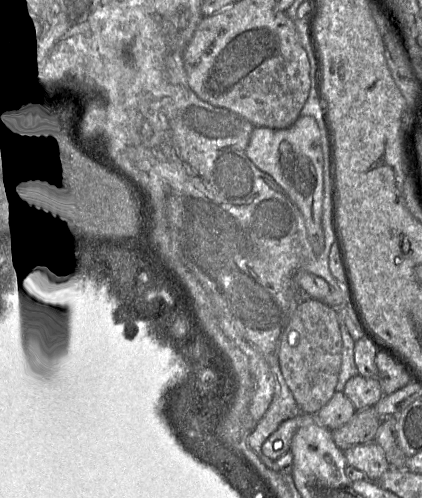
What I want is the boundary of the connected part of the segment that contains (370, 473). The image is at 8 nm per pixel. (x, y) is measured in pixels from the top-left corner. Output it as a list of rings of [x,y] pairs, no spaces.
[[[376,441],[355,445],[343,453],[348,465],[364,472],[370,481],[378,482],[391,467]]]

